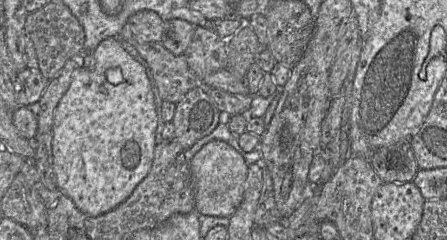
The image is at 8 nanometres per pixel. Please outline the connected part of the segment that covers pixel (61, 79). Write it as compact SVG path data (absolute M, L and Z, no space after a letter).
M79 54L69 59L56 77L49 81L40 100L37 102L40 105L40 112L37 116L38 133L52 132L55 109L71 84L73 71L85 65L86 55Z

